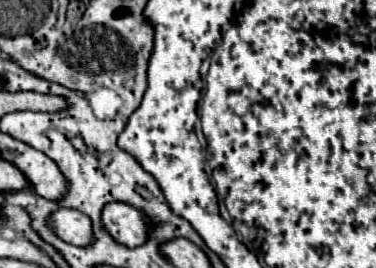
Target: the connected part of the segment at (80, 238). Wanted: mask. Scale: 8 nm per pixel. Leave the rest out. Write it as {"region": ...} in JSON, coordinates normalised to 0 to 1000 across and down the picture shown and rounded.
{"region":[[[154,780],[133,825],[144,869],[165,884],[176,907],[191,907],[202,922],[234,922],[250,907],[245,825],[234,817],[234,802],[202,780]]]}

